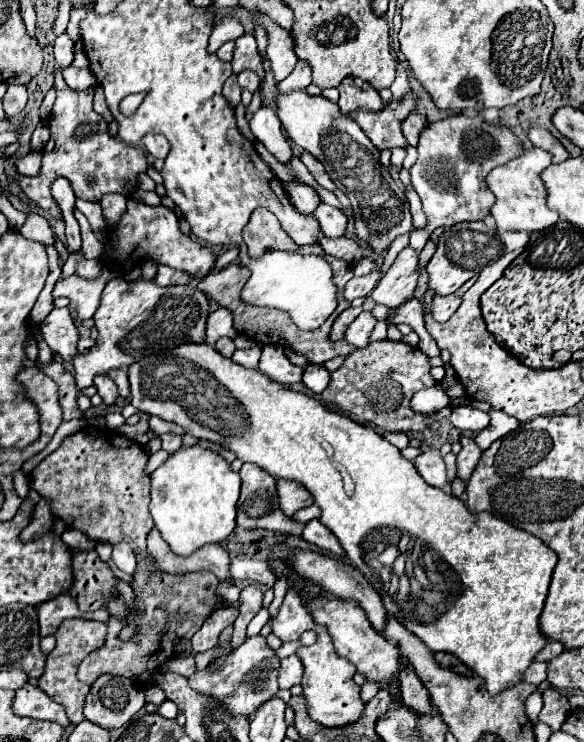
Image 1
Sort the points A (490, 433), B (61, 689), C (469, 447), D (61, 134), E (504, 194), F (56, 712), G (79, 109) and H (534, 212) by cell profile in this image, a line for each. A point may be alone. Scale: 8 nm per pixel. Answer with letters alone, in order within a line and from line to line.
A
B
C
D G
E H
F

